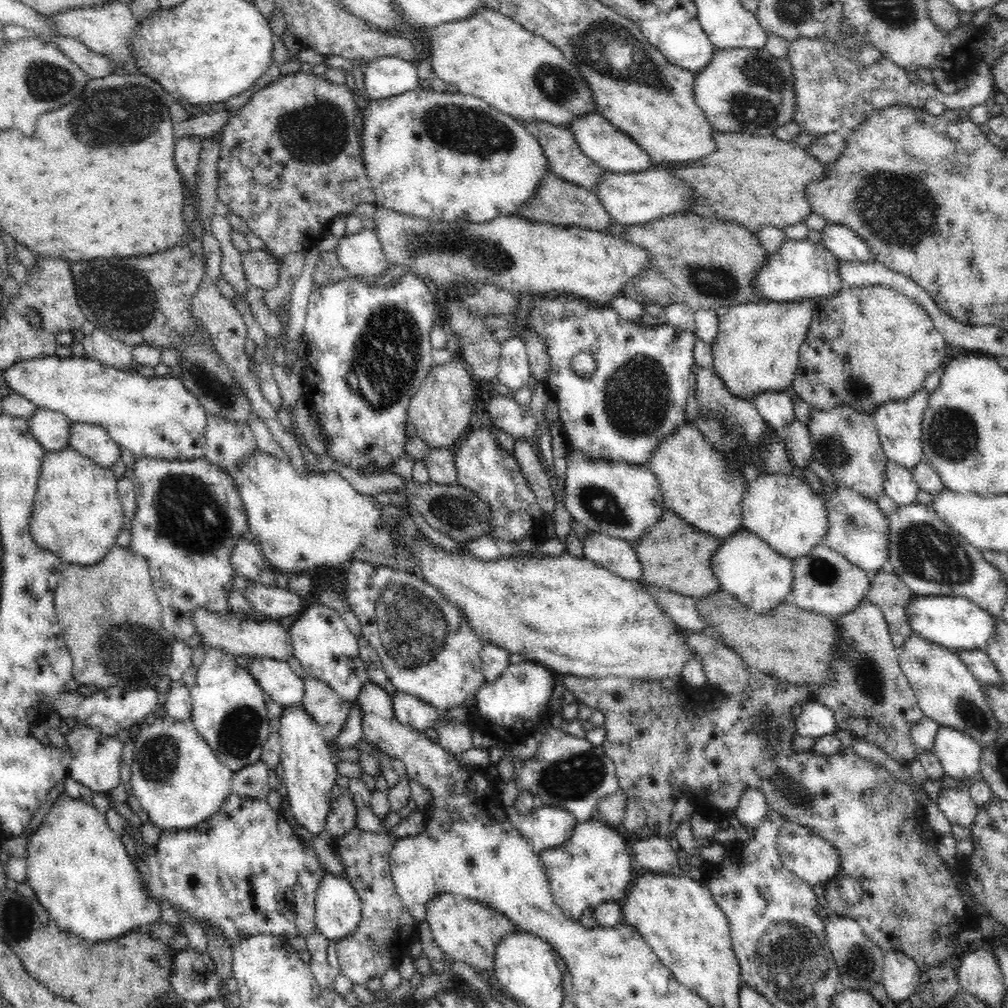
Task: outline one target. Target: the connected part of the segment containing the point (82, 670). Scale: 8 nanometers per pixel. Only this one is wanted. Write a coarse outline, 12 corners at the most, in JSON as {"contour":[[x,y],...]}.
{"contour":[[114,546],[55,591],[73,678],[155,687],[170,636],[148,561]]}

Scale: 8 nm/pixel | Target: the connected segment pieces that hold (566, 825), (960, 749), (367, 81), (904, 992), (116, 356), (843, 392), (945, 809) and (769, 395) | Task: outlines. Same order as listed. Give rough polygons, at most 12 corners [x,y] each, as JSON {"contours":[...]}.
{"contours":[[[512,805],[512,826],[537,853],[564,844],[579,823],[554,805],[528,814]],[[941,727],[932,750],[946,776],[978,777],[983,748]],[[398,56],[363,66],[373,100],[419,87],[416,61]],[[884,952],[882,984],[896,1006],[916,992],[922,970],[904,952]],[[94,329],[82,341],[84,355],[130,370],[133,347]],[[884,284],[817,304],[790,387],[872,415],[950,350]],[[943,788],[936,803],[951,825],[973,829],[968,789]],[[785,391],[761,392],[750,401],[763,421],[782,430],[795,419]]]}

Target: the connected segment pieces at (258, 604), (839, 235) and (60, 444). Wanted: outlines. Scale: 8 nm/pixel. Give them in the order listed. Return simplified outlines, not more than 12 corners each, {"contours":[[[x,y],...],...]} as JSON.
{"contours":[[[248,579],[244,597],[272,619],[298,614],[306,598]],[[828,224],[820,241],[836,258],[876,263],[851,228]],[[36,409],[28,421],[44,451],[70,447],[65,414]]]}

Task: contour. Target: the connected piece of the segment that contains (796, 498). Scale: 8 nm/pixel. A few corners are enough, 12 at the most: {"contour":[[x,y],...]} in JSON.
{"contour":[[795,475],[751,479],[743,529],[789,559],[827,536],[823,497]]}

